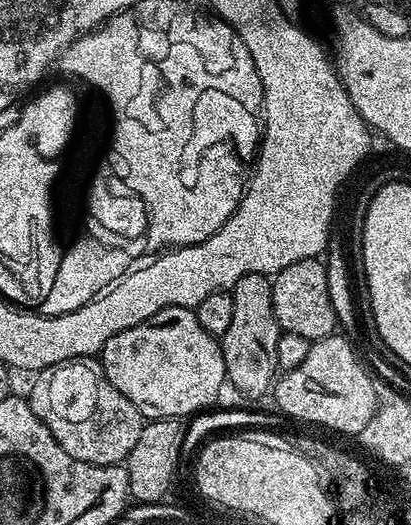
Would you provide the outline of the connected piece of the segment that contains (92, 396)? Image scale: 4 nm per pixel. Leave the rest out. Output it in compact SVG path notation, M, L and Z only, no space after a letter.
M95 358L66 360L42 369L31 384L29 403L33 414L57 438L65 454L73 454L81 462L122 465L141 438L145 418L109 382L102 363Z

